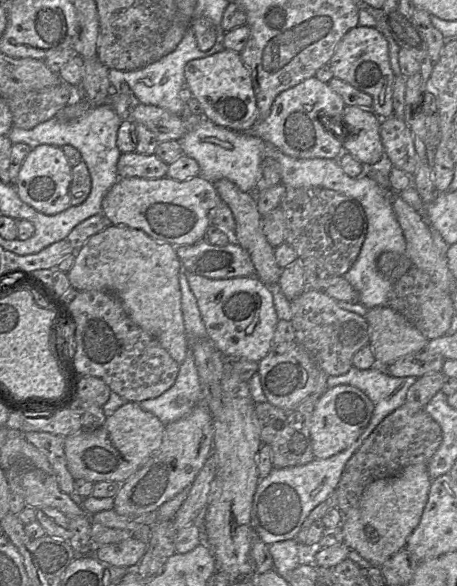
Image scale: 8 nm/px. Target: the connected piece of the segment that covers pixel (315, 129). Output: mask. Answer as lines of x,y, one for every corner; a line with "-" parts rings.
313,76
281,92
272,104
270,114
244,133
257,136
294,158
339,159
344,152
345,106
341,96
328,83

